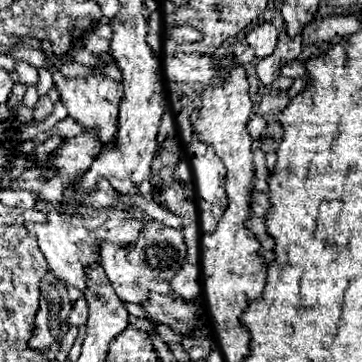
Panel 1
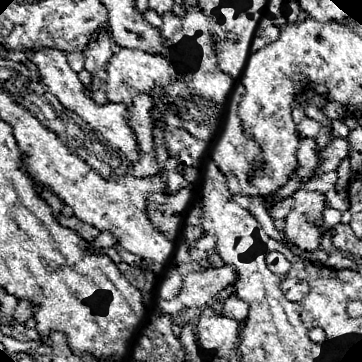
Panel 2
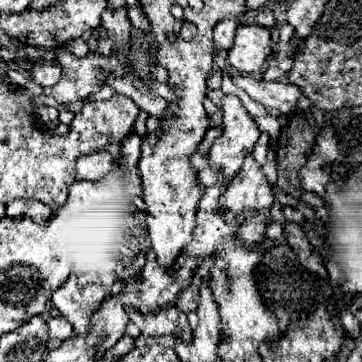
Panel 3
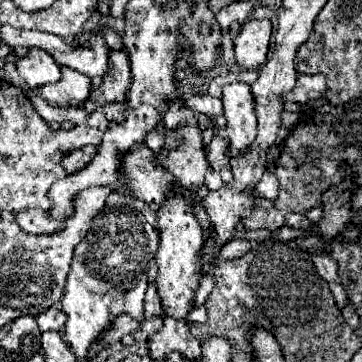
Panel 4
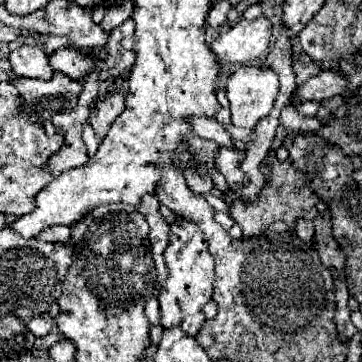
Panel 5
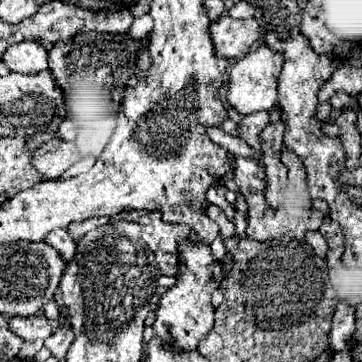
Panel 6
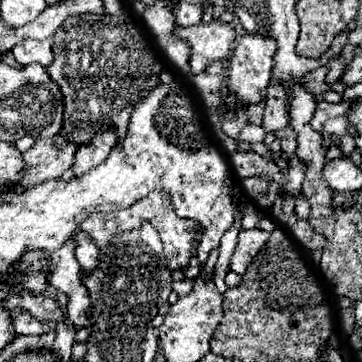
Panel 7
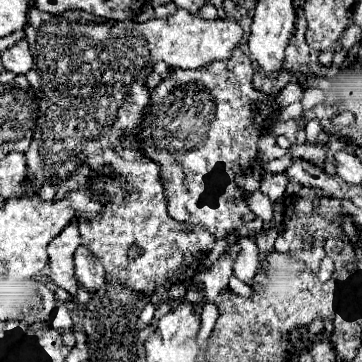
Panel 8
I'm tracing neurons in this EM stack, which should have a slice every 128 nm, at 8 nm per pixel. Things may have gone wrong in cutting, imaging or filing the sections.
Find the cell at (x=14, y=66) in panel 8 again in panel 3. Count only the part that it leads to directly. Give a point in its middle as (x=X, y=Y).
(x=47, y=76)

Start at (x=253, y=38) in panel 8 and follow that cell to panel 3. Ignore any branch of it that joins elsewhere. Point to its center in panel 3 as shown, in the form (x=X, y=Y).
(x=241, y=131)

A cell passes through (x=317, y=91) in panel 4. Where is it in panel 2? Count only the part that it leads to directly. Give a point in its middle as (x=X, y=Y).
(x=199, y=288)

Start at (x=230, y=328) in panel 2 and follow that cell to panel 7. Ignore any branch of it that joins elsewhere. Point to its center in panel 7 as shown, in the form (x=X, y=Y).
(x=211, y=43)

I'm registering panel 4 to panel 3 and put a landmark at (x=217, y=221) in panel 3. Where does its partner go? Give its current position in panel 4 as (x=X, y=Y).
(x=218, y=222)

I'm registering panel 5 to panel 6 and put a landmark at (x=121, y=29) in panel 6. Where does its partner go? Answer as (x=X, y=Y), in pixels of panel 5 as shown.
(x=117, y=32)

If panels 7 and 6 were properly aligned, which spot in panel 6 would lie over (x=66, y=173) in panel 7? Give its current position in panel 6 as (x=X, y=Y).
(x=55, y=178)

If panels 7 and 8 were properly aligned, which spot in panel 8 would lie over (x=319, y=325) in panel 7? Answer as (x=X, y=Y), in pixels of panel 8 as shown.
(x=299, y=335)

